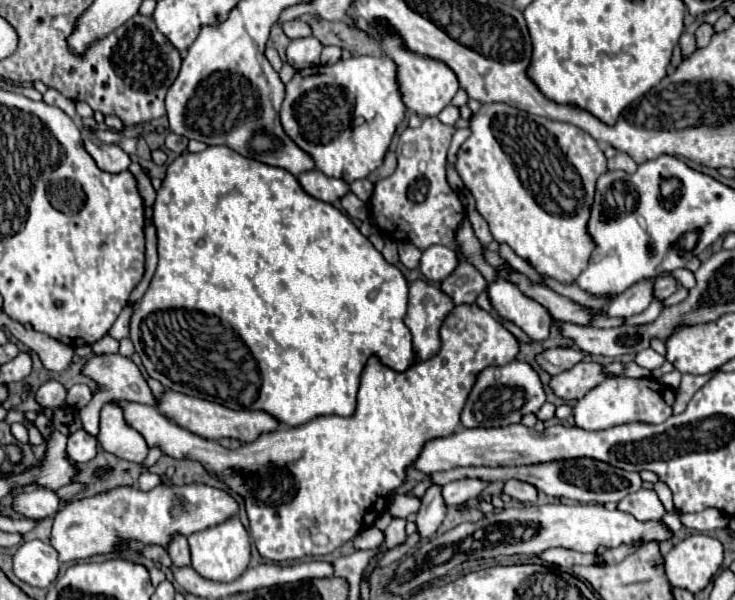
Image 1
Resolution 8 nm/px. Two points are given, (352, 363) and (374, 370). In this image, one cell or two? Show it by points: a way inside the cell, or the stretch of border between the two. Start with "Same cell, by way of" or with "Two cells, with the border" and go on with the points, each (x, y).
Two cells, with the border (337, 416), (350, 417), (355, 412), (361, 373), (371, 355), (376, 355), (387, 367), (391, 367), (395, 371), (405, 371), (416, 361), (417, 357)

